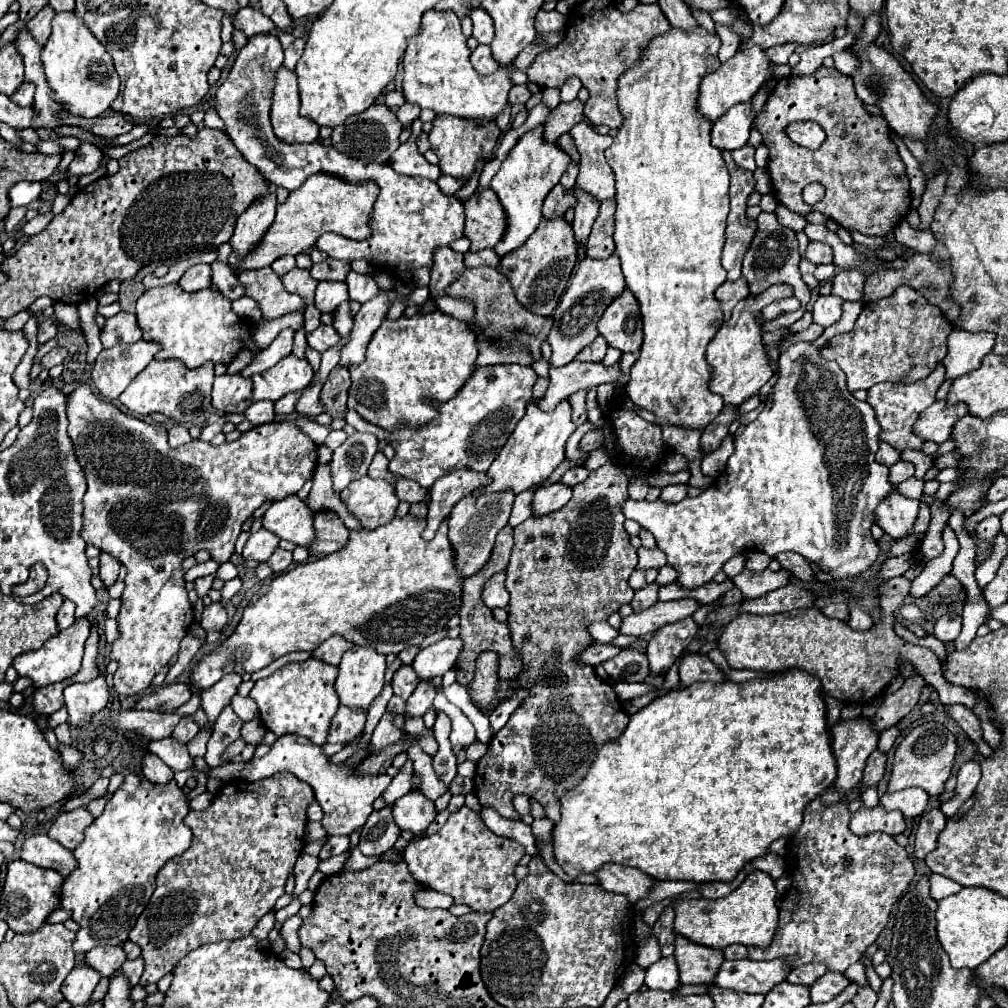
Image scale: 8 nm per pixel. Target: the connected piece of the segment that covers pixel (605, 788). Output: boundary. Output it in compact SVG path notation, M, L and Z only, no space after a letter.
M792 670L766 680L752 680L744 684L696 682L684 690L672 690L664 696L658 696L646 708L630 716L630 724L626 726L626 732L622 732L620 738L604 742L584 780L560 798L560 822L556 822L552 830L554 858L562 866L562 870L574 878L578 874L598 872L604 864L614 862L622 866L634 866L646 872L648 876L652 876L654 880L688 880L698 884L716 882L716 880L728 882L736 878L742 866L746 866L758 856L764 856L774 840L796 832L796 828L800 828L802 824L804 806L812 798L822 794L834 782L834 778L836 778L836 760L830 750L826 704L822 700L820 682L816 682L814 676L808 676L808 672Z

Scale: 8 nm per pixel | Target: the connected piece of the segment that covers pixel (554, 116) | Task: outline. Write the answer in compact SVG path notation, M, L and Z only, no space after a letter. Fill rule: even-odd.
M574 100L574 102L560 104L558 108L550 110L548 118L542 124L544 126L544 140L554 142L558 136L568 132L568 128L572 128L574 124L584 120L582 108L584 108L584 104L580 100Z

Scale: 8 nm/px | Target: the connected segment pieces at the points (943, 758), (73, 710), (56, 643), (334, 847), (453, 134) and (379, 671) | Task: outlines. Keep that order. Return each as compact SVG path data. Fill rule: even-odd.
M924 722L916 728L912 728L894 752L892 774L890 774L886 792L892 794L892 792L898 792L898 790L904 790L910 786L918 786L918 788L926 790L930 796L940 796L944 792L946 780L952 774L956 750L958 750L956 736L946 726L942 726L938 722Z
M98 676L90 682L74 682L64 688L64 700L70 714L70 722L80 726L82 720L98 714L108 702L108 686L104 676Z
M80 620L80 624L72 624L72 628L62 630L58 636L48 640L40 650L26 652L26 654L18 656L14 660L14 668L18 670L20 676L28 676L34 682L36 688L48 686L48 684L54 684L54 682L64 682L80 670L82 656L84 656L84 644L88 640L88 634L90 634L90 622Z
M332 836L328 842L326 842L326 846L320 850L320 854L318 854L318 860L326 860L326 858L330 858L330 856L336 856L336 854L342 854L342 852L346 852L348 850L348 846L350 846L350 838L346 836Z
M442 114L442 116L434 118L434 126L428 136L430 136L430 144L432 144L434 154L440 158L438 166L442 170L442 174L450 174L454 178L470 178L476 168L476 162L480 158L486 158L486 160L492 158L492 150L496 148L500 134L502 132L494 120L480 124L476 120Z
M354 646L342 656L338 670L336 692L340 704L352 710L368 710L384 688L386 656L374 648Z

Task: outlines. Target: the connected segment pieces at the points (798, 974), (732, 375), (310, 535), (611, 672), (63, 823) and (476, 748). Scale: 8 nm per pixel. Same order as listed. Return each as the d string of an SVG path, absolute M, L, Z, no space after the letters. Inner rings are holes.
M818 962L804 964L804 966L798 966L798 968L794 968L794 970L790 972L788 982L810 986L810 984L814 984L820 976L824 976L826 972L828 972L828 966L826 966L826 964L818 964Z
M780 284L768 288L768 292L762 292L760 296L748 296L740 300L740 304L736 304L732 310L732 318L726 324L722 324L718 334L708 344L706 362L712 366L712 378L708 388L722 396L724 406L740 406L748 398L756 396L760 388L772 378L772 368L768 364L766 348L762 344L762 326L756 320L756 316L770 302L790 298L790 296L792 296L792 288Z
M296 494L274 502L262 516L262 528L296 546L308 546L314 540L314 512Z
M636 648L620 650L620 654L614 658L602 662L602 668L616 682L644 682L644 678L650 674L646 654L638 652Z
M76 808L72 812L60 814L48 830L48 836L58 840L64 848L74 850L84 840L84 828L94 822L86 808Z
M472 742L468 748L466 748L466 758L468 760L472 760L472 762L478 762L484 754L486 754L486 750L488 750L488 746L484 746L482 742Z

